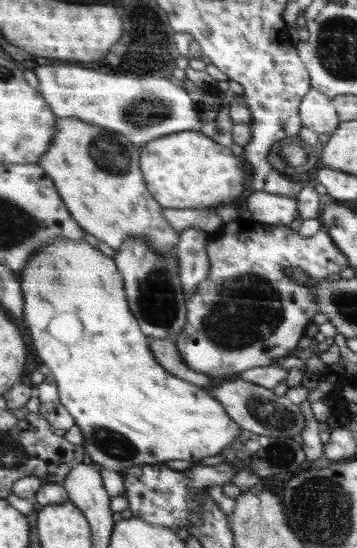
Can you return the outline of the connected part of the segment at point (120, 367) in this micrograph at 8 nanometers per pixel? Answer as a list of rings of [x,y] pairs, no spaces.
[[[58,237],[50,240],[48,245],[42,245],[32,255],[32,259],[28,261],[28,265],[24,269],[22,280],[24,280],[22,286],[24,286],[24,298],[26,298],[26,320],[28,320],[28,326],[30,326],[30,332],[32,332],[37,354],[57,378],[62,402],[72,413],[76,426],[80,428],[84,437],[84,442],[82,443],[83,451],[88,453],[92,462],[95,461],[102,467],[110,468],[120,473],[120,471],[128,470],[130,467],[156,465],[157,463],[165,463],[168,460],[202,460],[206,456],[218,454],[222,448],[232,445],[232,441],[236,441],[236,437],[240,437],[242,428],[236,424],[234,419],[230,420],[228,418],[228,413],[224,412],[220,402],[216,402],[210,396],[210,392],[206,392],[202,387],[196,386],[194,383],[178,378],[170,371],[164,370],[164,367],[160,366],[159,362],[156,362],[155,355],[151,351],[149,338],[140,330],[139,321],[132,314],[130,303],[127,301],[127,291],[124,290],[124,278],[120,274],[114,258],[103,254],[100,249],[96,249],[85,240],[78,241],[68,237]]]

